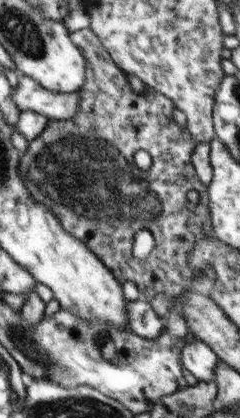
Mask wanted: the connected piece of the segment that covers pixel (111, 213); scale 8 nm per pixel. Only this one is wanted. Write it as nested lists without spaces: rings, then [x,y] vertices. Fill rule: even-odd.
[[[91,28],[71,32],[70,38],[81,50],[87,63],[86,80],[82,88],[78,91],[80,95],[79,109],[72,118],[65,120],[50,119],[43,133],[28,143],[29,147],[27,151],[23,153],[21,163],[19,163],[19,176],[21,176],[21,180],[25,183],[25,187],[27,187],[29,194],[31,194],[31,198],[33,198],[35,202],[42,203],[47,207],[55,215],[55,218],[57,218],[59,224],[65,231],[70,232],[71,236],[80,239],[86,244],[86,246],[113,272],[117,283],[123,284],[126,281],[133,281],[137,284],[136,286],[137,289],[139,289],[139,293],[143,292],[147,296],[147,302],[151,304],[151,307],[162,318],[166,318],[174,298],[183,293],[194,277],[200,277],[204,269],[207,269],[208,266],[213,267],[210,263],[204,268],[201,268],[198,272],[188,264],[188,255],[190,251],[193,251],[195,243],[200,239],[214,237],[211,235],[212,223],[210,221],[208,187],[199,182],[199,179],[196,177],[196,171],[190,160],[197,142],[191,137],[186,126],[180,126],[174,122],[173,112],[176,110],[176,105],[167,98],[166,95],[163,95],[157,90],[153,91],[154,87],[147,85],[145,86],[145,90],[143,89],[141,91],[135,91],[129,85],[127,74],[120,67],[117,67],[113,58],[110,57],[110,53],[105,49],[105,46]],[[137,151],[146,151],[151,155],[153,164],[149,170],[142,171],[134,164],[134,155]],[[141,230],[149,231],[153,235],[155,247],[152,249],[152,253],[147,259],[137,261],[137,259],[133,259],[132,245],[135,234]]]

